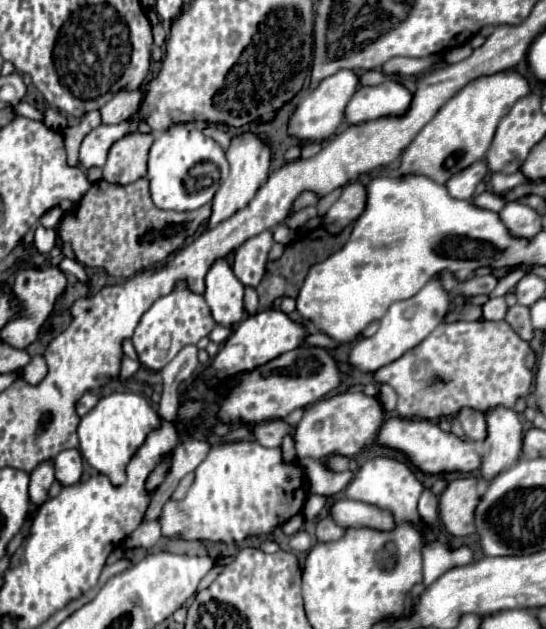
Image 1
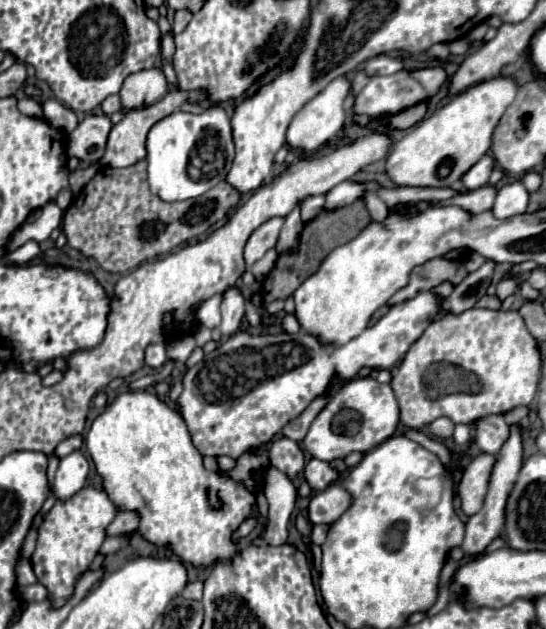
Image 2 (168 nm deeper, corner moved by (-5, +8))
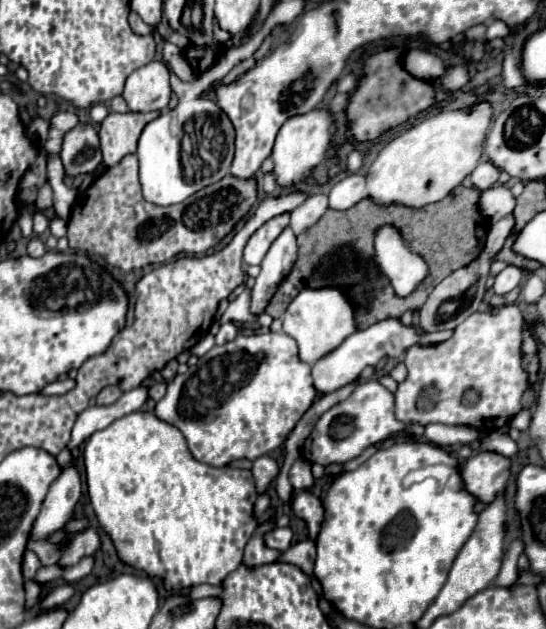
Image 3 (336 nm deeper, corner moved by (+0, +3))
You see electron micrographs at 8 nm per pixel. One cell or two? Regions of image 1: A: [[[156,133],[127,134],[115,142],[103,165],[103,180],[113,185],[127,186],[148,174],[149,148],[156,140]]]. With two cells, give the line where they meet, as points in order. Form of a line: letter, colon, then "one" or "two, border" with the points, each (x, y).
A: one

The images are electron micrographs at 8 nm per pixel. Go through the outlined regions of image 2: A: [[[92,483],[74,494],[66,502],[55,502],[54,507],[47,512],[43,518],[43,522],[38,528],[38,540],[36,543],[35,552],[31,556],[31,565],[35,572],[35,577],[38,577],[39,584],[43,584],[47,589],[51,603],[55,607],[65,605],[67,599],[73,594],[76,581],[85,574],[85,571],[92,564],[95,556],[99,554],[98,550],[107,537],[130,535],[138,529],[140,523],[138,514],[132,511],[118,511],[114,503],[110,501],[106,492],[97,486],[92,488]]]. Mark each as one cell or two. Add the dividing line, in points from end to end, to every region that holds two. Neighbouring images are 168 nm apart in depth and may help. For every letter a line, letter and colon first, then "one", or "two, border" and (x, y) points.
A: two, border (119, 511), (105, 528), (104, 533), (106, 537)

